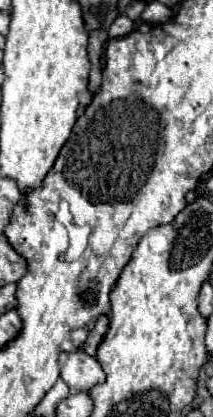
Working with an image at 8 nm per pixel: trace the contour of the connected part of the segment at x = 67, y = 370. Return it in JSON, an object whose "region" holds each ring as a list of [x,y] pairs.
{"region":[[[83,350],[63,352],[59,356],[59,368],[61,368],[61,378],[71,388],[71,394],[78,393],[77,390],[87,392],[105,380],[105,372],[97,362],[97,358],[89,356]]]}

